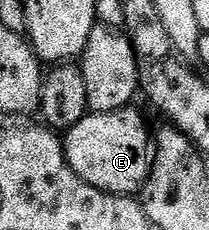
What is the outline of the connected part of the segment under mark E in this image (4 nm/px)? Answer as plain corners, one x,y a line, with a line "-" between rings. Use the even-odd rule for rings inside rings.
129,105
110,113
89,113
82,121
78,121
78,125
67,131
62,142
68,167
74,169
74,173
78,173
82,181
94,185
94,189
108,191
111,195
132,197
148,182
154,154
154,135
151,130
148,132
148,123
136,105

